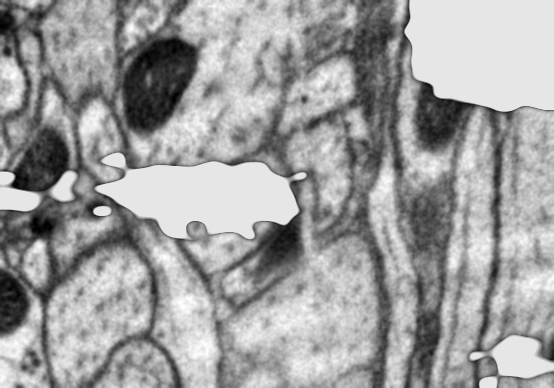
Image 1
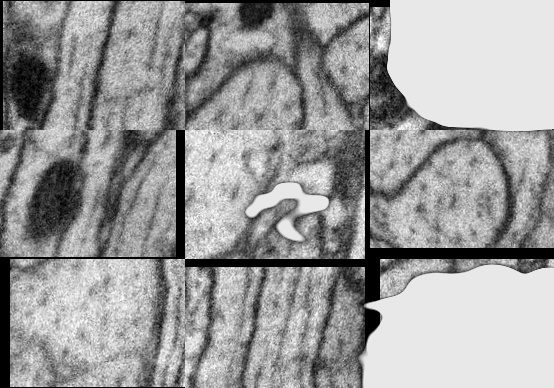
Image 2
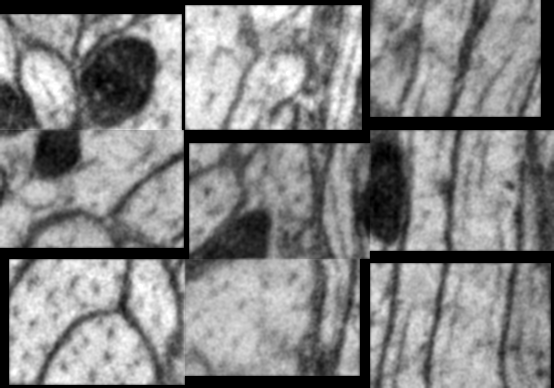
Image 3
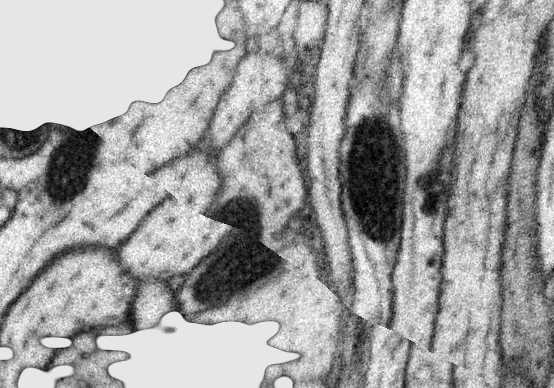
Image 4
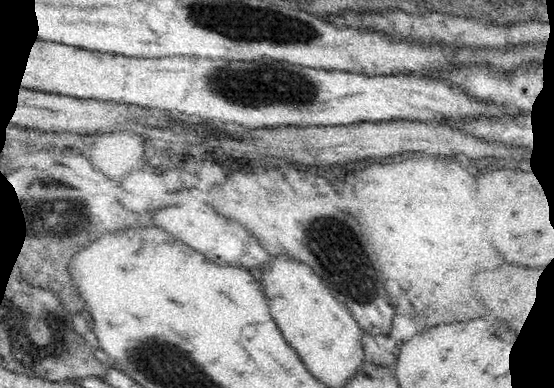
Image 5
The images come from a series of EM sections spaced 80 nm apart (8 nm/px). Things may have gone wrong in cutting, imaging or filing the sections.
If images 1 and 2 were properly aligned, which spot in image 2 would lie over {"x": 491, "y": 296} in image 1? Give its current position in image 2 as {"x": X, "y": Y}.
{"x": 261, "y": 296}

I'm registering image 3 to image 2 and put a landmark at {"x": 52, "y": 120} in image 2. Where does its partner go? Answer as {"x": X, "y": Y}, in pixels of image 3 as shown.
{"x": 410, "y": 238}

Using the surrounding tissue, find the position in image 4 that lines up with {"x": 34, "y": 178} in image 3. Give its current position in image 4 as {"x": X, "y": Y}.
{"x": 46, "y": 203}

